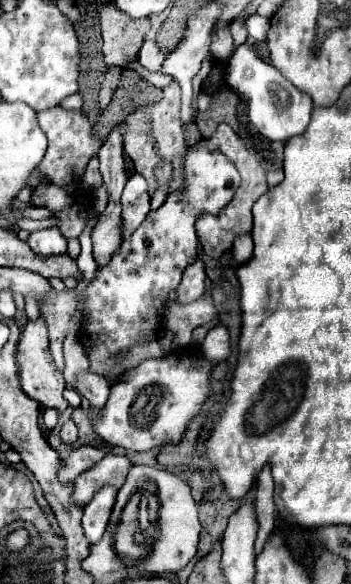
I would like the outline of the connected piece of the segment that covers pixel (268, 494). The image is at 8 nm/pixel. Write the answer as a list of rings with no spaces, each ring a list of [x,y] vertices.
[[[266,464],[258,474],[258,488],[256,488],[256,512],[258,512],[258,538],[256,538],[256,554],[262,552],[270,532],[274,530],[276,522],[276,504],[274,504],[274,480],[270,474],[270,466]]]

